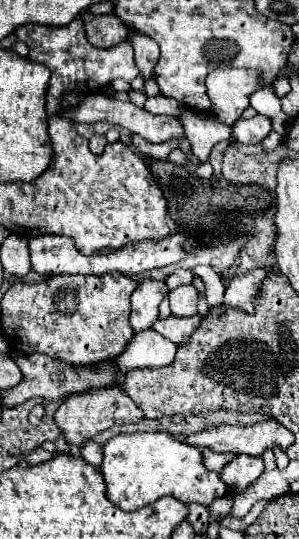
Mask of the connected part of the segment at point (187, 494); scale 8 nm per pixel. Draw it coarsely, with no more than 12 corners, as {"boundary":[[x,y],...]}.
{"boundary":[[167,432],[103,446],[107,496],[125,512],[163,496],[229,494],[201,450]]}

